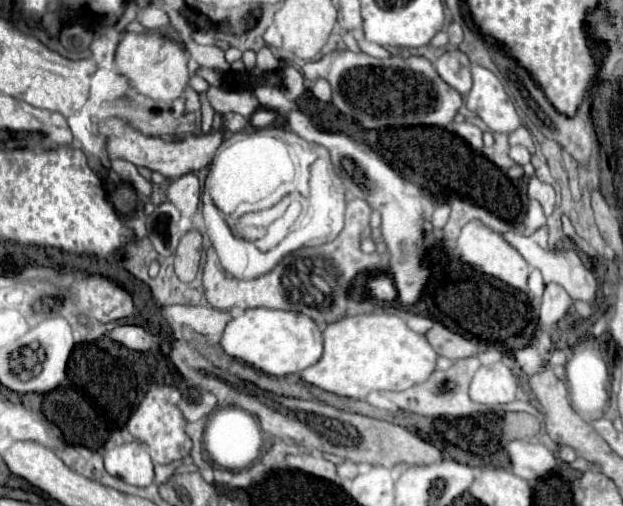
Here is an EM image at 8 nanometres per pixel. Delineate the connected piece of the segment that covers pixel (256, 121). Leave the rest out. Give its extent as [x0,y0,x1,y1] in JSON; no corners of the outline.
[250,108,276,128]

